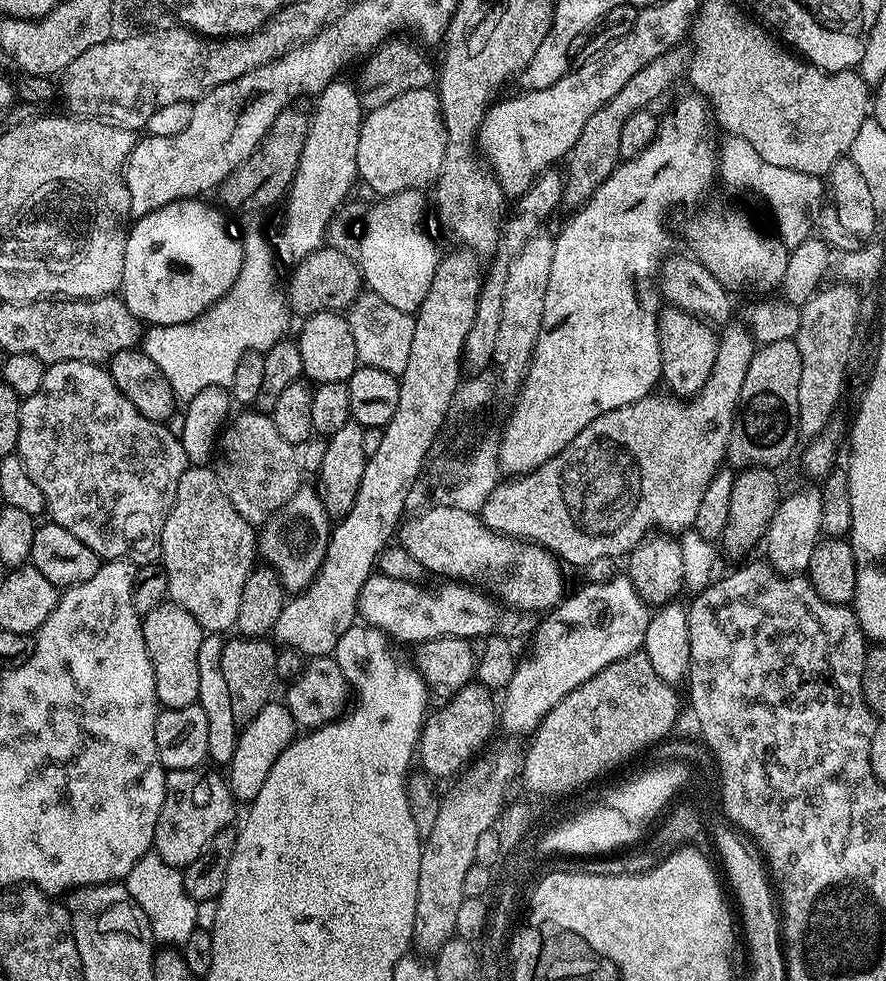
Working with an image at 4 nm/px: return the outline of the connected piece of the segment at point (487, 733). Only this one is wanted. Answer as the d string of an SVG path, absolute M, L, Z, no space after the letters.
M479 682L467 684L425 719L418 741L418 764L423 771L433 778L455 777L476 756L475 752L479 753L493 739L492 731L498 728L498 704L492 696Z

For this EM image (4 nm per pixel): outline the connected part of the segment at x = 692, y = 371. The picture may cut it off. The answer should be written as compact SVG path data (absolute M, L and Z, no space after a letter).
M683 307L664 308L655 317L656 333L660 343L660 374L663 383L673 388L673 393L689 392L695 394L708 380L714 367L717 329L707 319L685 311Z

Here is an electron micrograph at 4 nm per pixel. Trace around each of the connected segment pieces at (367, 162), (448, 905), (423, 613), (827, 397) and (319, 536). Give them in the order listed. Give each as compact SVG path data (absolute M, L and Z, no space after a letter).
M431 87L406 90L406 94L398 94L386 106L371 109L360 124L358 134L358 158L356 170L359 179L370 191L376 192L377 197L389 196L407 188L421 190L435 185L438 174L442 170L442 162L446 154L446 134L444 133L444 119L440 113L439 95Z
M471 791L449 801L442 800L434 827L428 836L423 837L414 933L414 948L421 957L435 957L442 946L456 936L458 906L462 906L465 897L462 881L466 879L466 870L476 863L478 836L486 834L485 825L494 815L494 805L492 793L480 791Z
M374 574L366 578L360 591L359 619L367 627L377 628L393 641L401 640L409 646L425 644L428 640L443 636L468 640L472 636L483 638L489 635L493 631L493 601L463 582L448 582L445 585L433 595L423 592L411 580L395 580L383 574Z
M832 282L829 288L816 290L803 301L800 308L800 325L795 341L798 354L802 354L802 378L798 378L798 426L799 435L812 438L835 412L844 392L844 375L848 372L848 355L852 352L852 343L856 340L856 324L861 323L859 306L861 293L857 287L845 282Z
M301 486L264 521L258 532L258 556L289 593L296 594L320 573L330 539L330 521L315 487Z

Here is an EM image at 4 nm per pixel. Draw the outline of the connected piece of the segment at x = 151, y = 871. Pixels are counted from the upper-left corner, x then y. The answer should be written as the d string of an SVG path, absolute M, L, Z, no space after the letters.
M150 851L138 858L138 862L134 862L134 870L130 870L130 874L124 877L122 883L128 889L130 898L134 898L138 906L142 906L142 914L146 914L150 922L153 941L164 946L184 945L191 932L198 926L198 904L190 898L190 894L186 894L183 871L170 866L163 858L157 856L155 851Z

